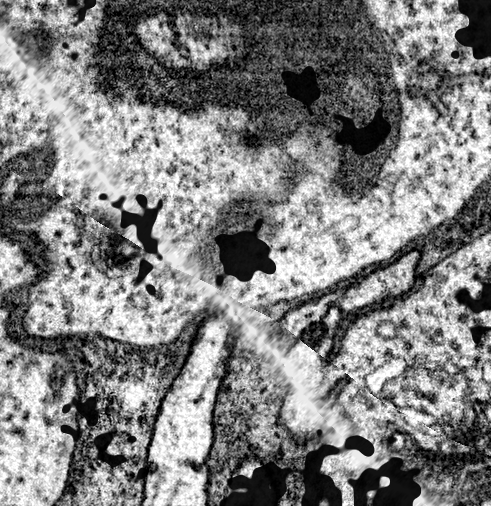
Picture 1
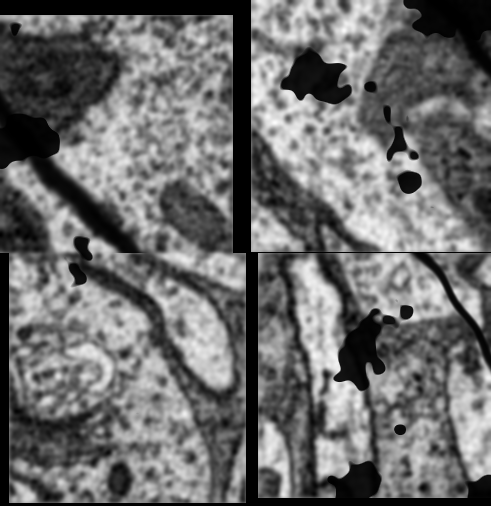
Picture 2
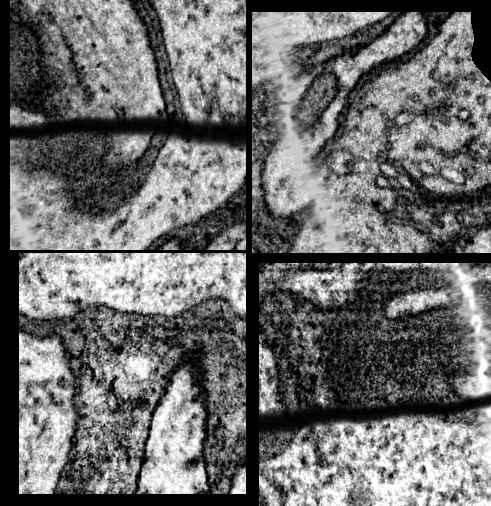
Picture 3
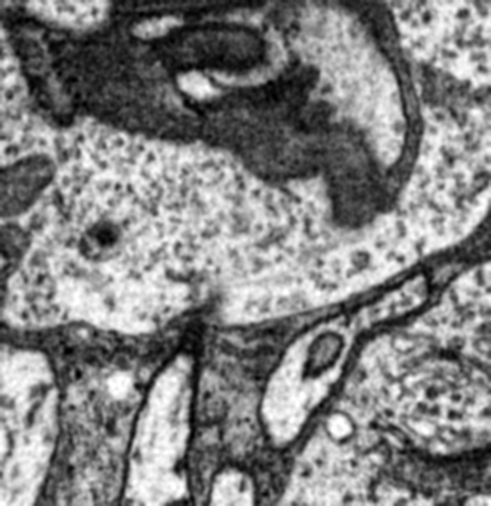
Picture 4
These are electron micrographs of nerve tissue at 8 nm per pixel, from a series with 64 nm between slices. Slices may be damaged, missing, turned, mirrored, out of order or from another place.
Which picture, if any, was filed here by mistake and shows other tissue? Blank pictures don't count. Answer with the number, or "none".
none

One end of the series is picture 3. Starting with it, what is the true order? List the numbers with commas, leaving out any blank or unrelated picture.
3, 4, 1, 2

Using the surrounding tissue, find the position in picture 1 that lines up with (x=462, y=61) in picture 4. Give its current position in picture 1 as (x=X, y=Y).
(x=446, y=50)

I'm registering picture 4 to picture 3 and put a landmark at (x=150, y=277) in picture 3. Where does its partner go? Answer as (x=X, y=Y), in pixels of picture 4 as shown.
(x=131, y=300)

